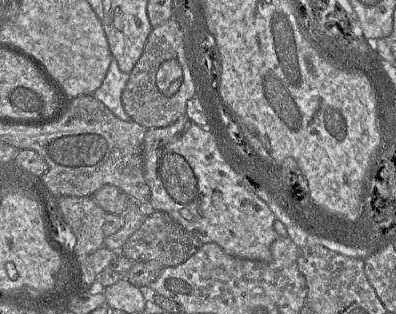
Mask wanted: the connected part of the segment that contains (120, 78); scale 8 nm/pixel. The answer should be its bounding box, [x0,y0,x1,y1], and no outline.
[93,57,132,121]

